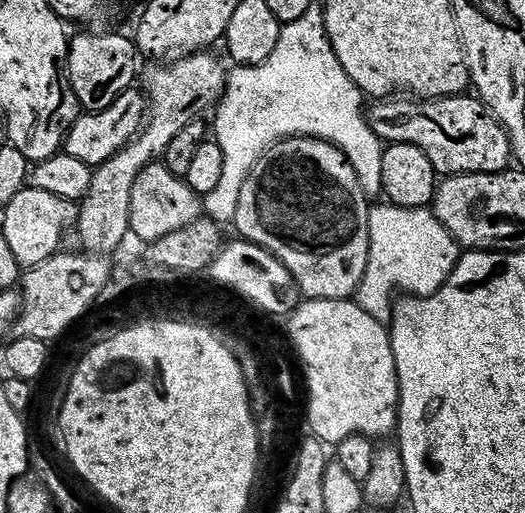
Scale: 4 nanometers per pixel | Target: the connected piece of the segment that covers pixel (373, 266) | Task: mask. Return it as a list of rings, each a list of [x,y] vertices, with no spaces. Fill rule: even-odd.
[[[393,204],[374,205],[370,211],[370,254],[368,255],[368,267],[364,271],[362,285],[356,294],[356,303],[368,315],[372,315],[377,321],[389,322],[390,300],[397,289],[403,289],[406,295],[414,299],[425,299],[439,293],[446,286],[446,280],[452,275],[452,271],[458,266],[460,246],[455,237],[436,220],[429,208],[419,207],[408,209],[395,207]]]

